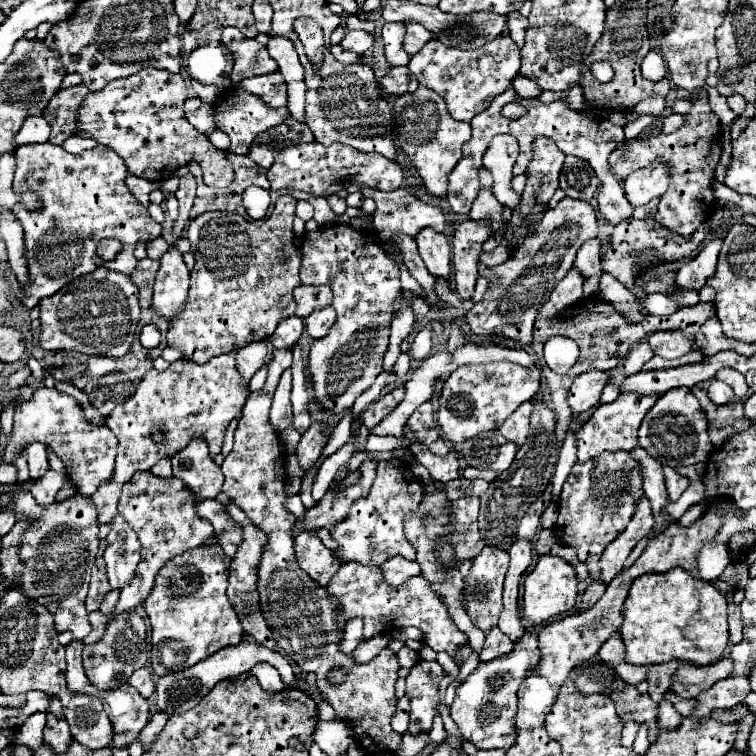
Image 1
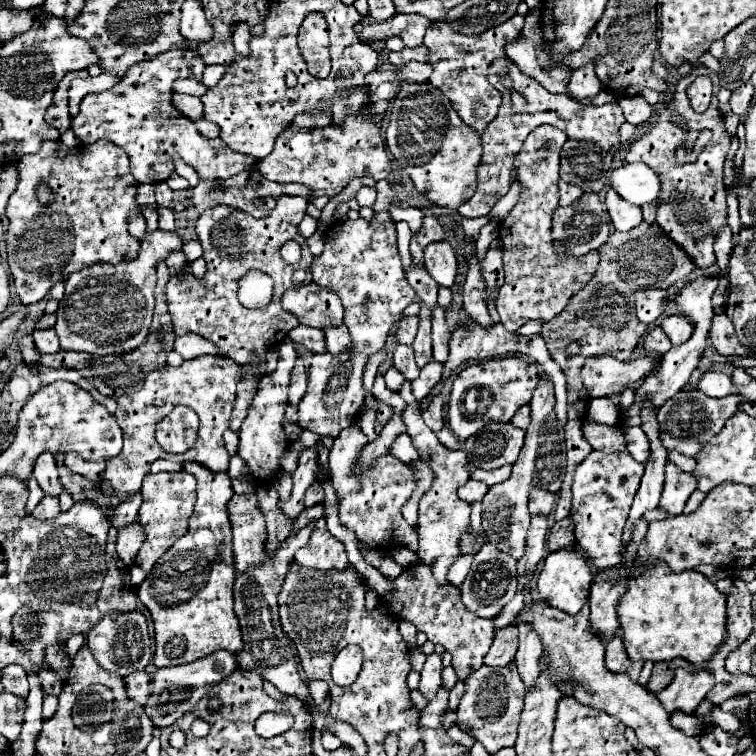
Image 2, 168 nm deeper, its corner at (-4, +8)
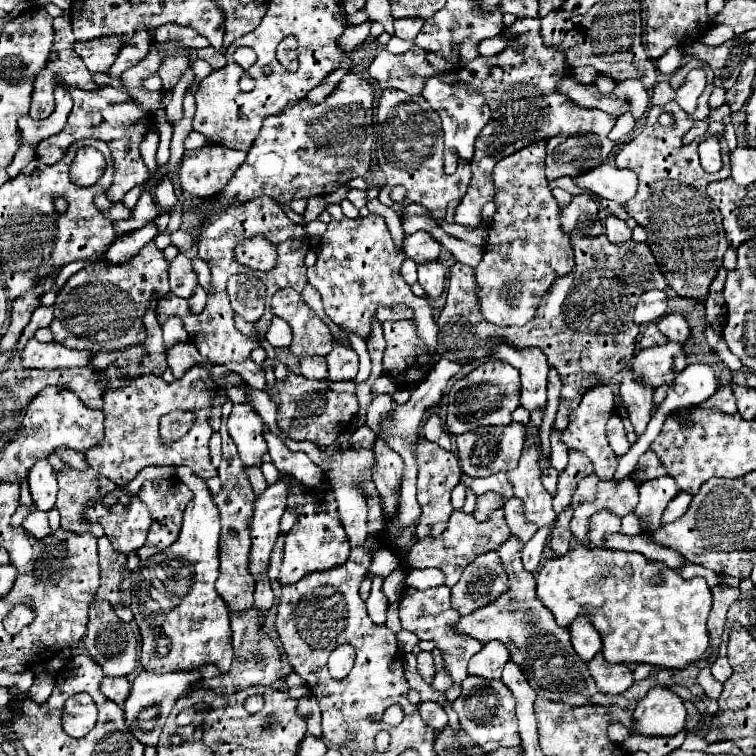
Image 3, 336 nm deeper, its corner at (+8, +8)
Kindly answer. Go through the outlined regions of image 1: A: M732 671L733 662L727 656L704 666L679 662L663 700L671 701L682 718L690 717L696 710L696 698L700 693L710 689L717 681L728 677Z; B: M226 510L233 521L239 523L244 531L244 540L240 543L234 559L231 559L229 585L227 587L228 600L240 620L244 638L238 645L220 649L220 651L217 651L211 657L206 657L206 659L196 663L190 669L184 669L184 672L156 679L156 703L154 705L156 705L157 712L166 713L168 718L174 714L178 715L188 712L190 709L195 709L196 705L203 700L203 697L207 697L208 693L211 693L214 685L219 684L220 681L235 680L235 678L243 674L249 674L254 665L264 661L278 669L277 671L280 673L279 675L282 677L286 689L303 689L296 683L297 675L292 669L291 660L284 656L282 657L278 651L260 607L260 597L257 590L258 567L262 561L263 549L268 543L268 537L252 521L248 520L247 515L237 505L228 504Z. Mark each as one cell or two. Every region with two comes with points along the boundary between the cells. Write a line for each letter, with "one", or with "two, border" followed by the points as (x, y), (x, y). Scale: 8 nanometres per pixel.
A: two, border (668, 691), (684, 699), (693, 698), (695, 700)
B: two, border (244, 637), (253, 638), (267, 648), (277, 650)

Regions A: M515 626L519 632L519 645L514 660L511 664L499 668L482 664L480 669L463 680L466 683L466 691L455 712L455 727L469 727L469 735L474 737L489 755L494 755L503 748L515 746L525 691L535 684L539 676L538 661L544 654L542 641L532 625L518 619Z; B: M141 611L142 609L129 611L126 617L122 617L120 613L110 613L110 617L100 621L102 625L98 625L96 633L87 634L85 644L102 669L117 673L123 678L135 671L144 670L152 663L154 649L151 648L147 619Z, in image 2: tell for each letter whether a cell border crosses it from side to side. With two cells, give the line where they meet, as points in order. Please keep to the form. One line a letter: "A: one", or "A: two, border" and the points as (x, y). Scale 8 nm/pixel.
A: two, border (514, 660), (513, 662), (519, 677), (527, 687)
B: one

